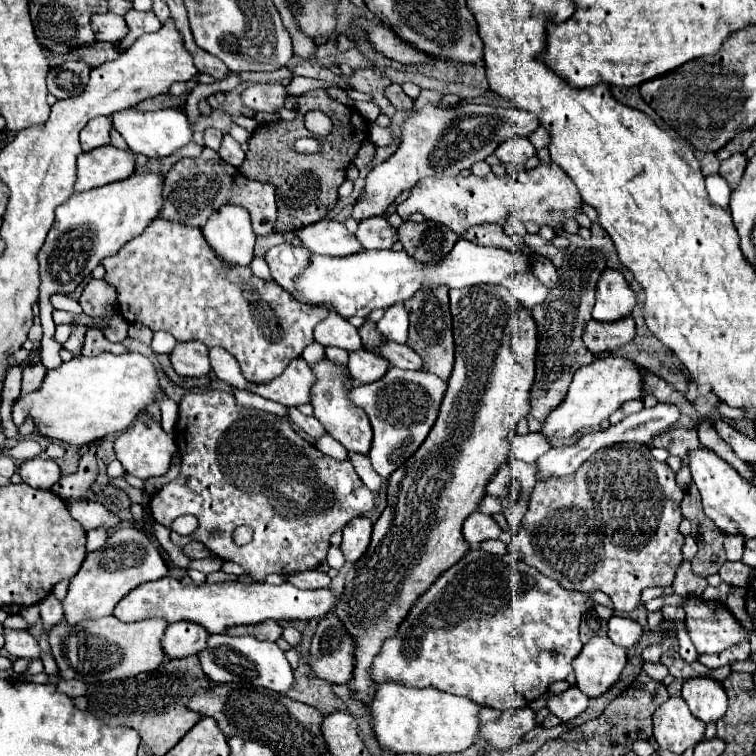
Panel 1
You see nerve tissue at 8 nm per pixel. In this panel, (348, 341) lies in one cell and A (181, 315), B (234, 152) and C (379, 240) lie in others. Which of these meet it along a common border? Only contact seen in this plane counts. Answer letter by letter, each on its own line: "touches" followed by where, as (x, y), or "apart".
A: touches (318, 322)
B: apart
C: apart

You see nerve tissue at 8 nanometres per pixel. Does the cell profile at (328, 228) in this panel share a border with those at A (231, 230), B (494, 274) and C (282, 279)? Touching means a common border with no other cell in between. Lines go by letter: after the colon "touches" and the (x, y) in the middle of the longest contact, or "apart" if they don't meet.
A: apart
B: touches (337, 256)
C: touches (308, 249)

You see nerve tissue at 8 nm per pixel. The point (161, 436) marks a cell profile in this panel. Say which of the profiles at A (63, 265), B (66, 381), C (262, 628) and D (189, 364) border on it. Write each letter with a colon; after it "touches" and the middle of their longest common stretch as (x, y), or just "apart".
A: apart
B: touches (130, 424)
C: apart
D: apart

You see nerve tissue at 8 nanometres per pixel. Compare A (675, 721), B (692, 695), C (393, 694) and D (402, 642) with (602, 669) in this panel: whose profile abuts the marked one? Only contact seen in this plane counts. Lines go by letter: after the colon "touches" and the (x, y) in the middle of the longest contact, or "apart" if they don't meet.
A: apart
B: apart
C: apart
D: touches (577, 657)

